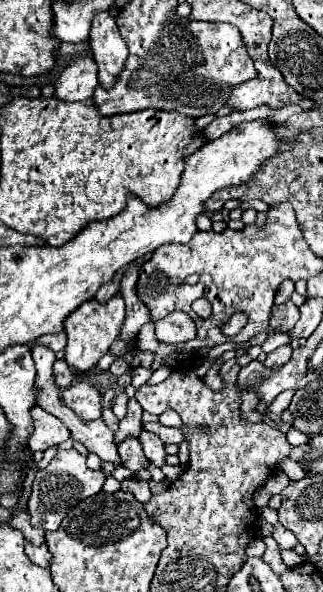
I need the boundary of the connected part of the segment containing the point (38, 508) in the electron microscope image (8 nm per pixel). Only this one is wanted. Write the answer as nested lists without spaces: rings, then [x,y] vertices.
[[[75,449],[59,451],[47,469],[37,471],[33,481],[33,493],[29,499],[29,513],[33,527],[41,527],[43,531],[57,531],[59,523],[63,521],[63,517],[71,507],[75,507],[89,495],[97,495],[101,491],[105,483],[105,473],[89,469],[85,461],[87,459],[79,455]]]

